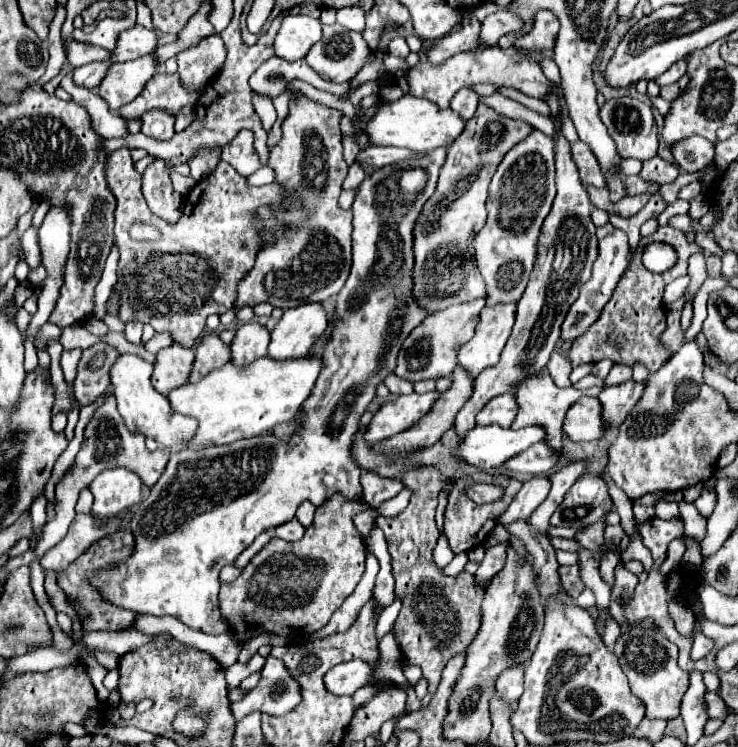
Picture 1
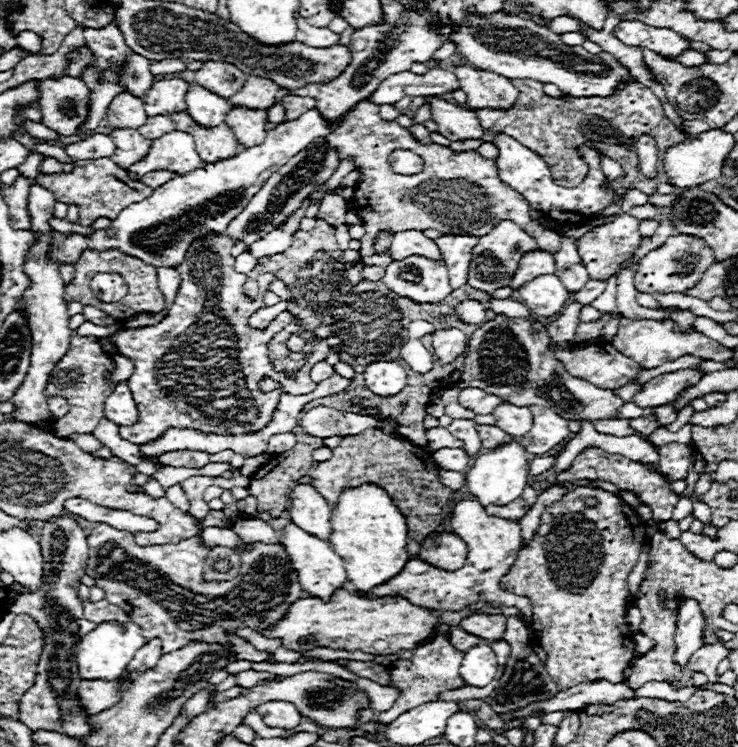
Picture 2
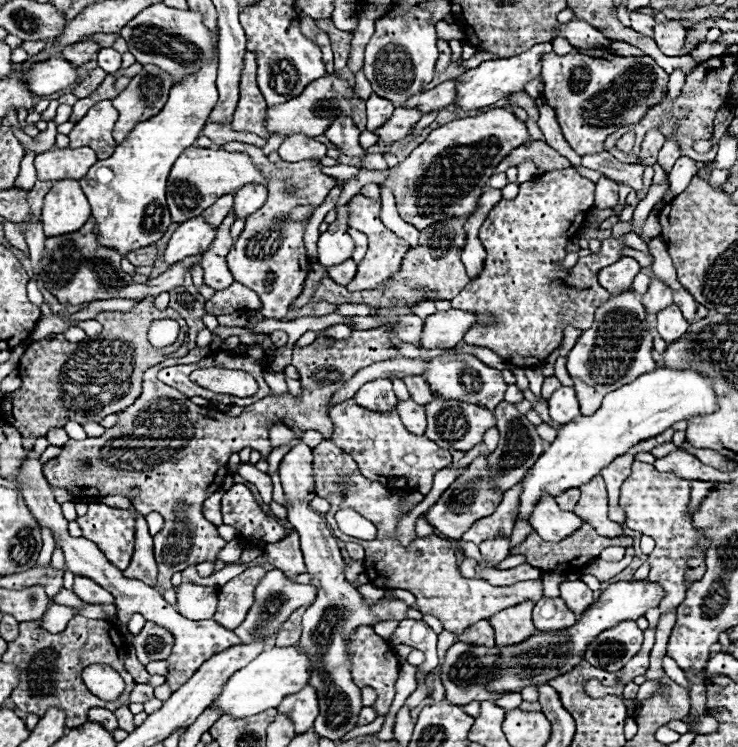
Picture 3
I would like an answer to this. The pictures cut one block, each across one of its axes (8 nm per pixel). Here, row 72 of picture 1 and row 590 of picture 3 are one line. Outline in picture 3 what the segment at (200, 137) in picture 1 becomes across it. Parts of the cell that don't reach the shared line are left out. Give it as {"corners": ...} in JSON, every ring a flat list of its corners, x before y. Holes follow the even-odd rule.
{"corners":[[254,566,232,578,218,590,218,610,214,620,228,630,234,630,244,620,246,612,254,602,254,586,266,574,264,568]]}

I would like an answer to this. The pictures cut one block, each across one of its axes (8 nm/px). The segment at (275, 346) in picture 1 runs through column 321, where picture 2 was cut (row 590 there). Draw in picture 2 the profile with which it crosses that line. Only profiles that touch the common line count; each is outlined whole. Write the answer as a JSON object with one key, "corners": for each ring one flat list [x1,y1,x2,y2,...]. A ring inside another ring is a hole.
{"corners":[[292,522,282,530,280,542,286,548,286,552,290,554,290,560,294,562,294,570,298,570,298,580,300,580,302,590,310,598,330,600,332,594,348,582,342,558,338,554,334,554,334,550,330,548,328,542,324,542,324,540,320,540,320,538,308,534,308,532,304,532,304,530,300,530]]}

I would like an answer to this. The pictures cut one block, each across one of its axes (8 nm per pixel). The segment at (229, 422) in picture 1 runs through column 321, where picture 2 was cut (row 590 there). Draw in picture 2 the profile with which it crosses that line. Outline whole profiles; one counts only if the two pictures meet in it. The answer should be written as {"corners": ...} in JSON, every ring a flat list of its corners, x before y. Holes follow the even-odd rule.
{"corners":[[360,486,344,490,338,506,332,510,332,550,344,560,346,576,352,586,360,592,370,592,372,588,388,582,402,572,406,562,412,558,406,552,406,520,392,504,390,496,378,486]]}

